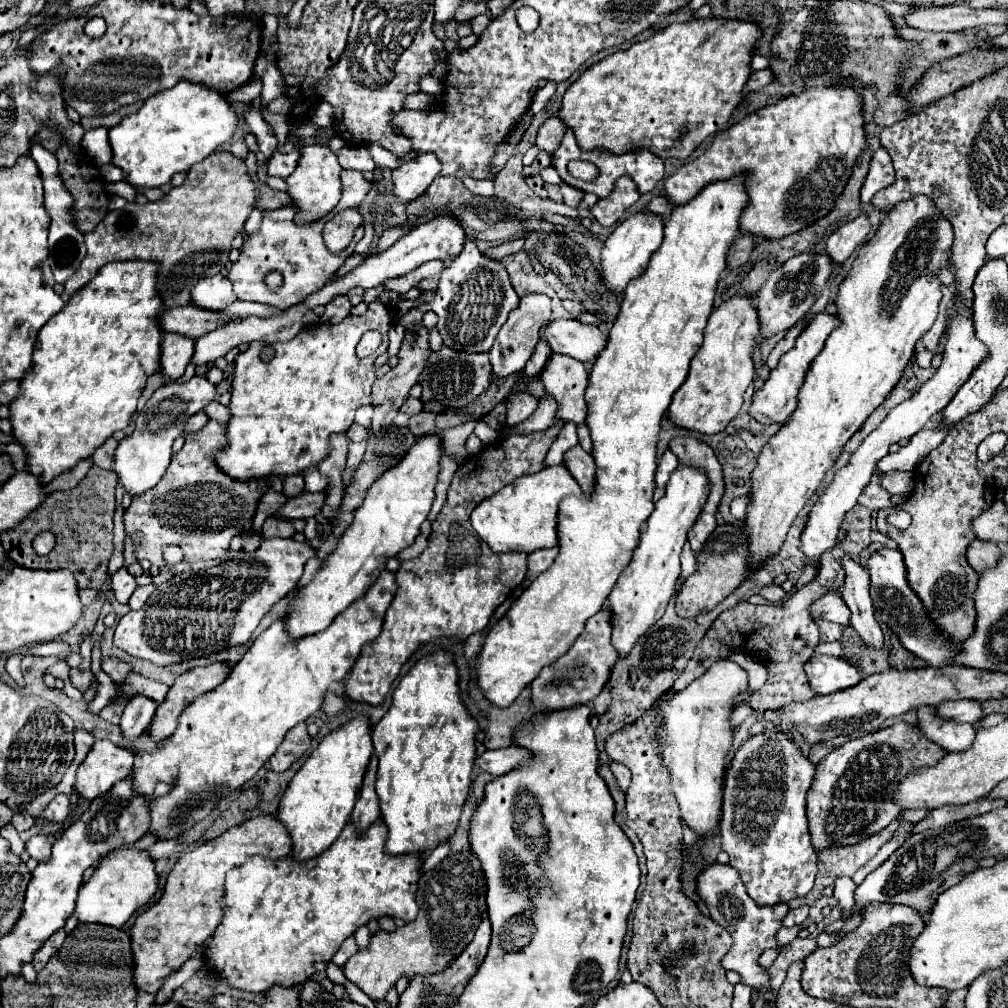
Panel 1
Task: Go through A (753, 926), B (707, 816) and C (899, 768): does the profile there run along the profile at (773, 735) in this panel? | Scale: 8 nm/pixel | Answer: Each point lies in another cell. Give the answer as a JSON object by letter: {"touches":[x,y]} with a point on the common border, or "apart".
{"A":{"touches":[748,893]},"B":{"touches":[722,796]},"C":{"touches":[805,811]}}

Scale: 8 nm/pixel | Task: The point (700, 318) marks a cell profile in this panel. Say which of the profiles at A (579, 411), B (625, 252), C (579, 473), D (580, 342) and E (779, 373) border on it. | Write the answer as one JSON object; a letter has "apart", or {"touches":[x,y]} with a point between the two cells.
{"A":{"touches":[585,396]},"B":{"touches":[648,258]},"C":{"touches":[595,478]},"D":{"touches":[602,350]},"E":"apart"}

